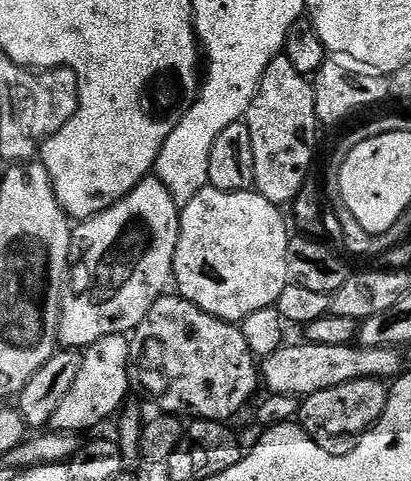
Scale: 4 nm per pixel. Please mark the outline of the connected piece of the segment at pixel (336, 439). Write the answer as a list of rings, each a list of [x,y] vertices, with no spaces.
[[[363,378],[350,380],[346,384],[338,384],[334,388],[326,388],[322,392],[314,392],[303,399],[298,406],[298,422],[318,444],[318,448],[326,448],[334,456],[349,454],[359,438],[375,426],[388,403],[389,387],[379,378]]]

